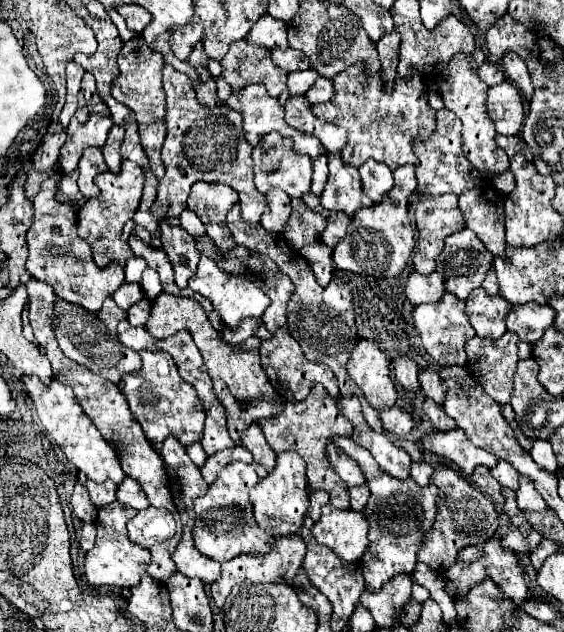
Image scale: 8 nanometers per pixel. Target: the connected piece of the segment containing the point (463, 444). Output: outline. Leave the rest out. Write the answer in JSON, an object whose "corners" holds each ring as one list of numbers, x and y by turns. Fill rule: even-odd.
{"corners":[[462,429,428,435,422,441,422,449,430,451,430,453,434,453,438,457,448,459,466,477,470,477,472,471,478,465,484,465,484,467,492,469,498,463,498,459,492,453,488,453,486,449,480,449,480,447,472,445,470,439,466,437,466,433]]}

